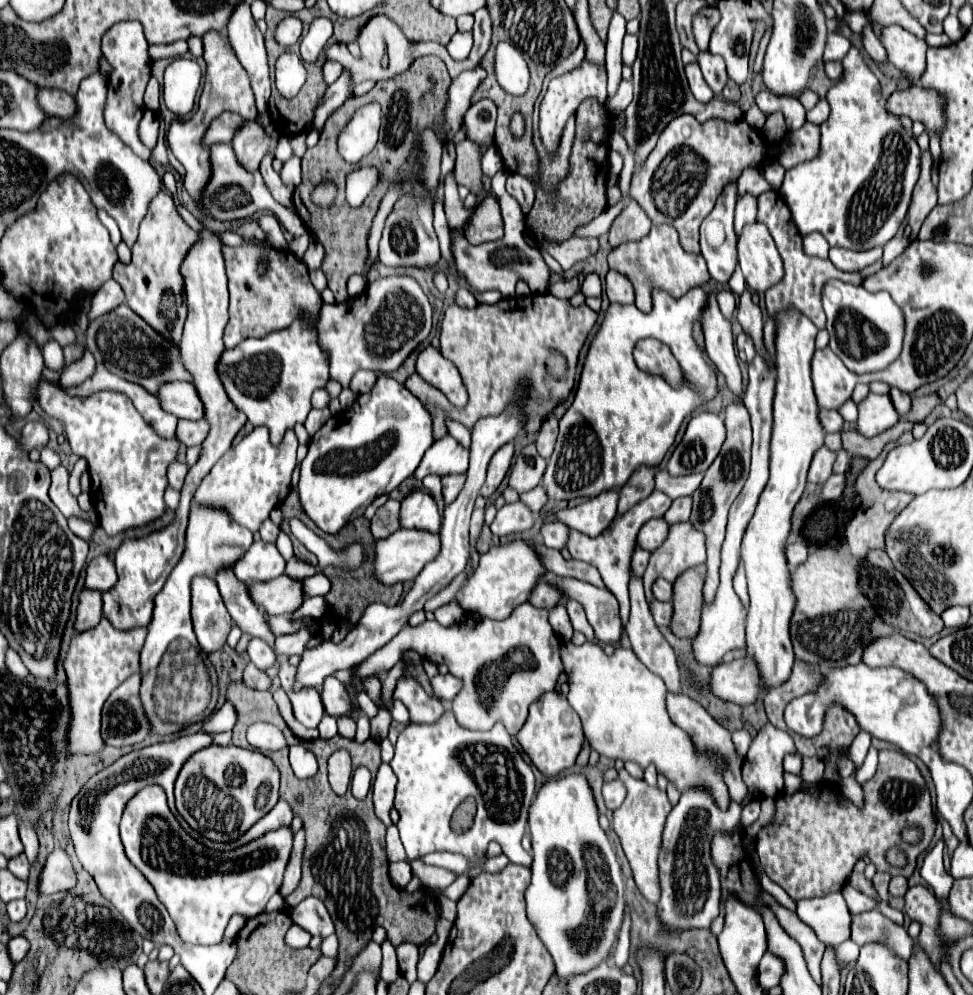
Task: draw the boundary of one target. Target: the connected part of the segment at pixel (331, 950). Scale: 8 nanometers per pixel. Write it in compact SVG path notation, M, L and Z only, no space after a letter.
M336 934L324 938L320 950L322 950L324 956L332 956L332 958L336 958L336 956L338 956L338 938L336 938Z

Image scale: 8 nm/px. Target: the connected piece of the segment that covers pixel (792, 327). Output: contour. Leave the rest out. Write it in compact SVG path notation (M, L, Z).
M796 310L780 314L776 332L776 396L774 396L774 428L770 446L770 480L760 494L756 512L742 540L742 562L748 578L750 608L746 618L748 654L756 660L766 688L774 688L788 680L794 664L794 648L790 640L790 620L796 606L792 592L792 576L786 560L786 540L792 530L792 514L800 502L808 468L820 446L824 446L824 428L818 420L818 402L812 386L812 356L818 328Z

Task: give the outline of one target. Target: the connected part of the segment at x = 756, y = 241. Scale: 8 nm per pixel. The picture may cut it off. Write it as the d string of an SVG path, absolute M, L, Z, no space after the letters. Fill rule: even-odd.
M756 222L738 238L738 266L750 290L764 294L784 278L782 256L764 224Z

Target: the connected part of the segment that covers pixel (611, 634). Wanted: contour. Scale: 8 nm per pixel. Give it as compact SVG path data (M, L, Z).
M548 572L544 578L550 584L556 584L558 588L564 590L568 598L578 600L588 614L588 622L596 632L596 640L604 644L618 644L622 640L622 620L620 620L620 606L618 600L608 592L600 590L592 584L574 580L574 578L558 578Z

